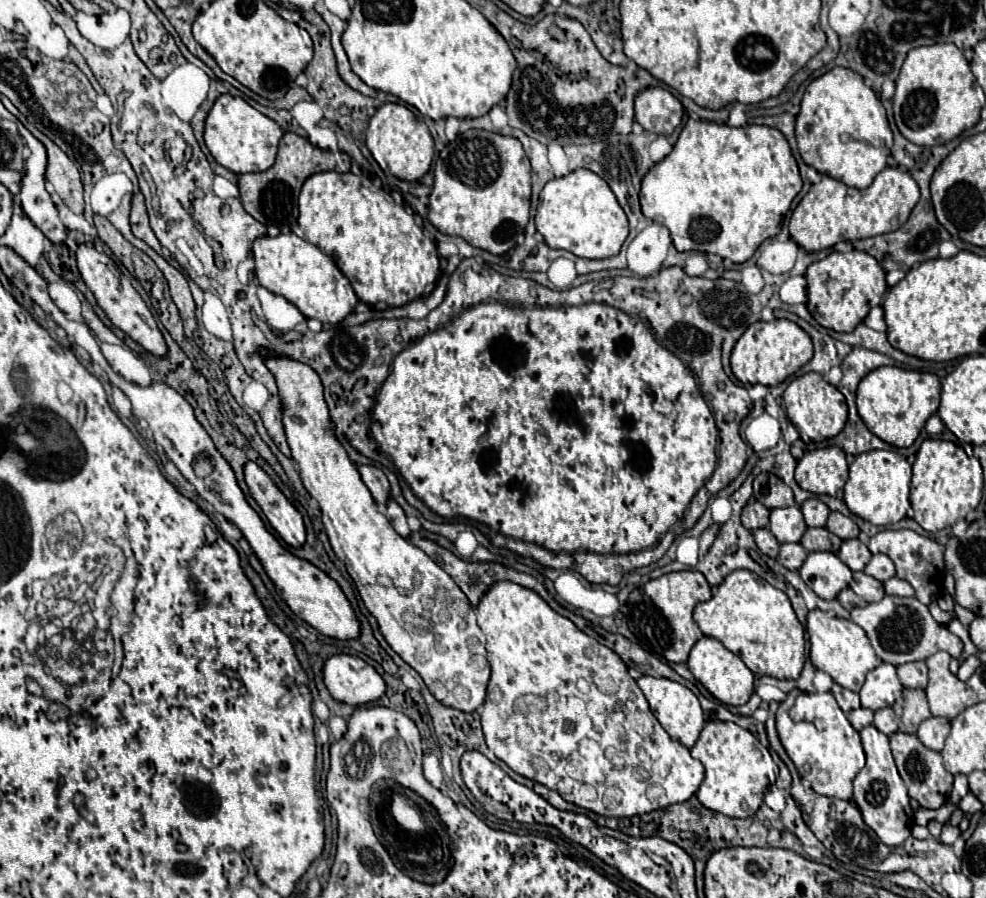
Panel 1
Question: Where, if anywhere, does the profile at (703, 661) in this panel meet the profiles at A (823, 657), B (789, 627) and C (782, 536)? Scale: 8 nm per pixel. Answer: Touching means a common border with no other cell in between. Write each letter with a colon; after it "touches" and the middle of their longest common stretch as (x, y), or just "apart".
A: apart
B: touches (732, 652)
C: apart

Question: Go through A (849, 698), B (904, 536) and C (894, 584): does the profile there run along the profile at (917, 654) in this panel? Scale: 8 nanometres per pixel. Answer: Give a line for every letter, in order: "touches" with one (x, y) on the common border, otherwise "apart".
A: apart
B: touches (920, 600)
C: touches (898, 595)

